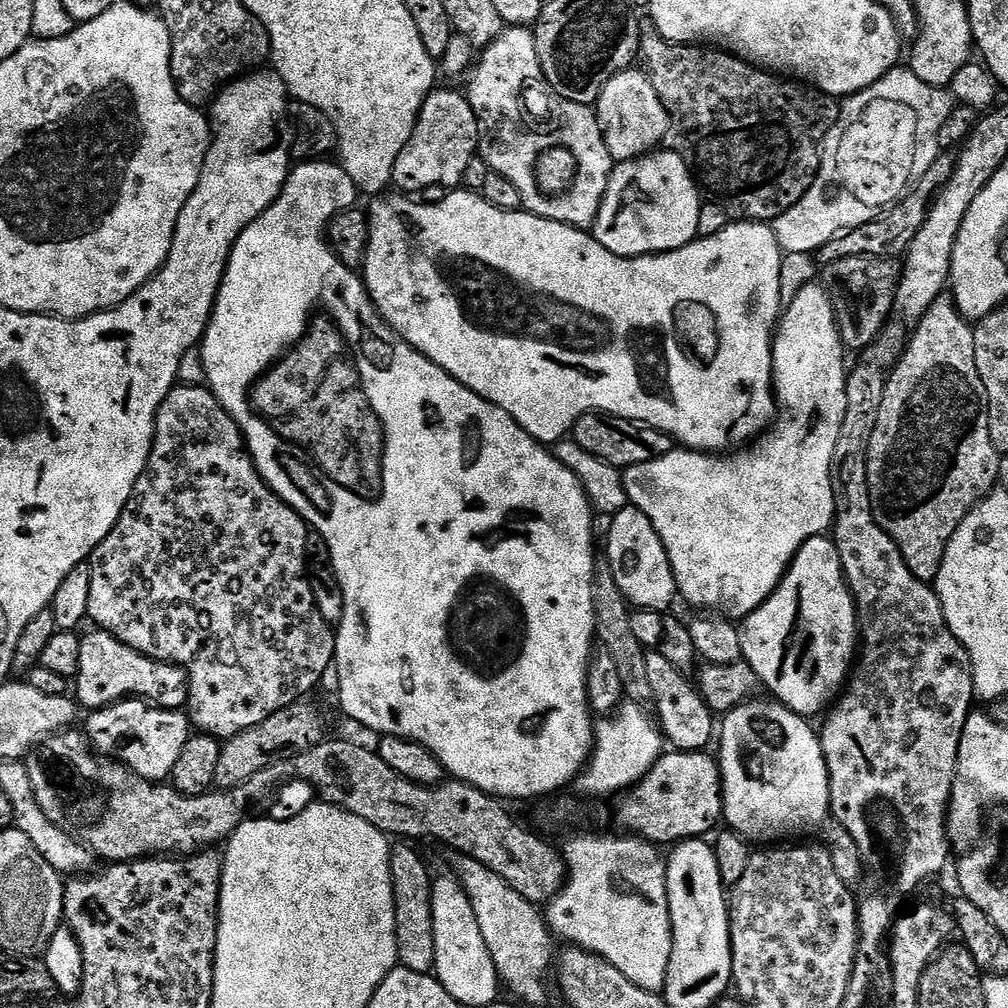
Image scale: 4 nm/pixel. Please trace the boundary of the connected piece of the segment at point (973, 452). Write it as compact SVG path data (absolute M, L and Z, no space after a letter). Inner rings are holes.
M951 295L940 296L926 310L920 323L915 325L912 341L907 341L906 347L901 351L889 377L888 385L882 398L882 406L878 410L878 422L874 426L872 437L868 439L868 493L870 494L870 506L878 526L889 536L898 546L902 554L904 564L914 574L914 578L925 582L935 581L940 563L944 557L946 546L950 538L958 530L960 523L972 512L972 509L993 491L992 483L996 480L996 460L998 453L992 444L992 439L988 433L988 422L986 419L986 404L984 398L984 387L978 378L978 370L974 362L974 328L969 321L961 316L957 310Z

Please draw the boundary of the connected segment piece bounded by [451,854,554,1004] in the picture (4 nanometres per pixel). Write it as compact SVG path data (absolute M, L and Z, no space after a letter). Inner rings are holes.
M459 854L451 857L452 868L456 879L465 895L468 896L470 906L474 910L474 918L478 922L478 930L482 936L482 942L492 959L492 965L496 968L497 981L516 1000L521 1000L524 1004L540 1004L548 996L548 988L544 985L544 979L549 979L550 969L554 964L554 952L552 956L553 933L550 931L545 917L538 913L537 905L532 904L522 894L510 890L510 886L498 874L494 874L486 866L482 866L476 860L471 860L468 856Z

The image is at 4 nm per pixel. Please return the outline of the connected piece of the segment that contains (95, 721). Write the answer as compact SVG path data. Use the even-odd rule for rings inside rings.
M129 698L91 713L86 727L88 743L99 755L124 764L137 776L153 782L164 782L171 777L174 762L182 754L190 735L188 720L183 711L175 708L158 708L143 700Z

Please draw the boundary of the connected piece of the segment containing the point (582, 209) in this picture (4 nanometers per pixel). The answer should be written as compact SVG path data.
M505 27L499 38L479 53L467 80L466 95L480 131L478 156L491 171L514 182L523 211L554 222L571 224L581 230L591 226L606 194L614 161L610 150L606 150L595 111L587 104L562 98L550 86L550 82L546 82L546 74L542 74L542 66L538 62L533 29Z

